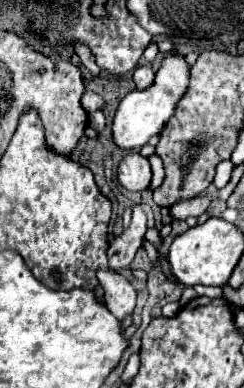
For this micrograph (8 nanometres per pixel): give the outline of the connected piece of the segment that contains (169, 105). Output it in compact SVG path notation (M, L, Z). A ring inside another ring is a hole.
M168 54L150 88L132 90L120 100L120 104L116 106L114 122L112 122L112 140L118 148L122 150L142 148L152 136L158 136L162 132L162 128L166 126L166 120L170 120L170 116L174 114L174 104L178 102L178 96L182 96L182 92L186 90L188 72L190 72L190 66L182 56Z

